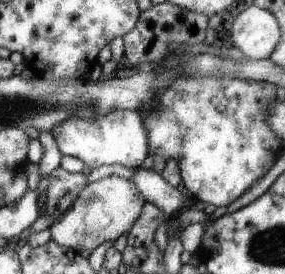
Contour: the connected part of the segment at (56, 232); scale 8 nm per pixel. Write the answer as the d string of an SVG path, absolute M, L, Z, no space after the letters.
M111 175L102 180L87 184L59 218L55 218L50 227L52 239L65 248L72 248L75 252L95 250L104 242L114 242L117 238L131 232L133 224L139 220L143 212L145 199L137 200L137 186L131 179L118 175Z

